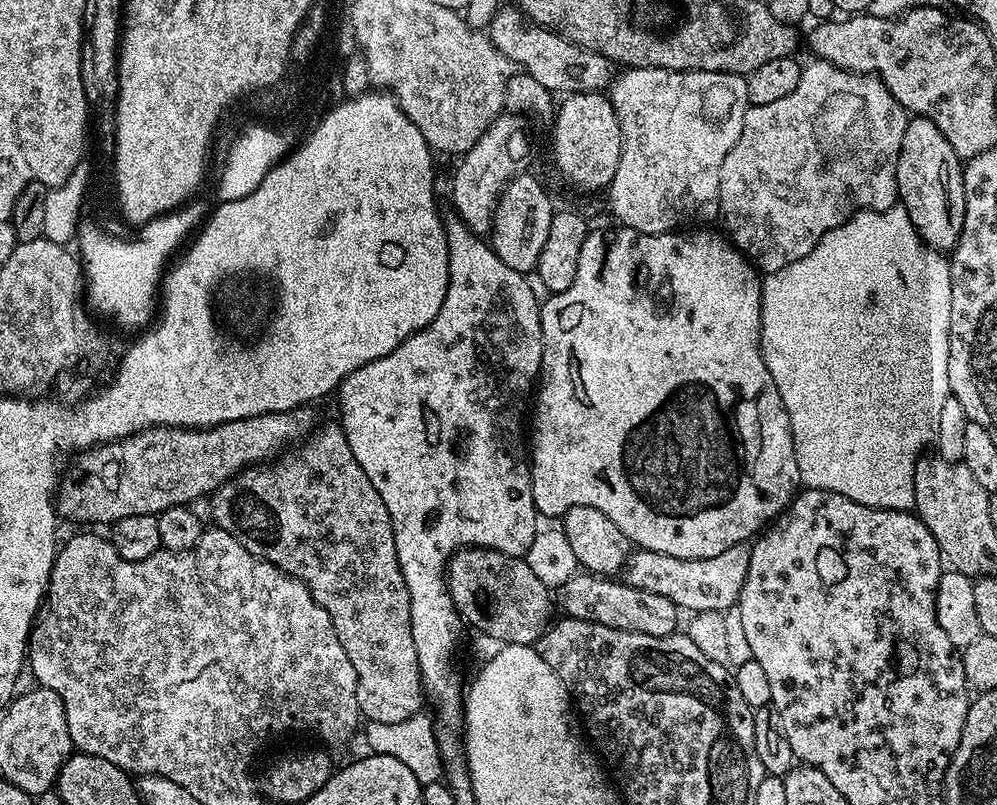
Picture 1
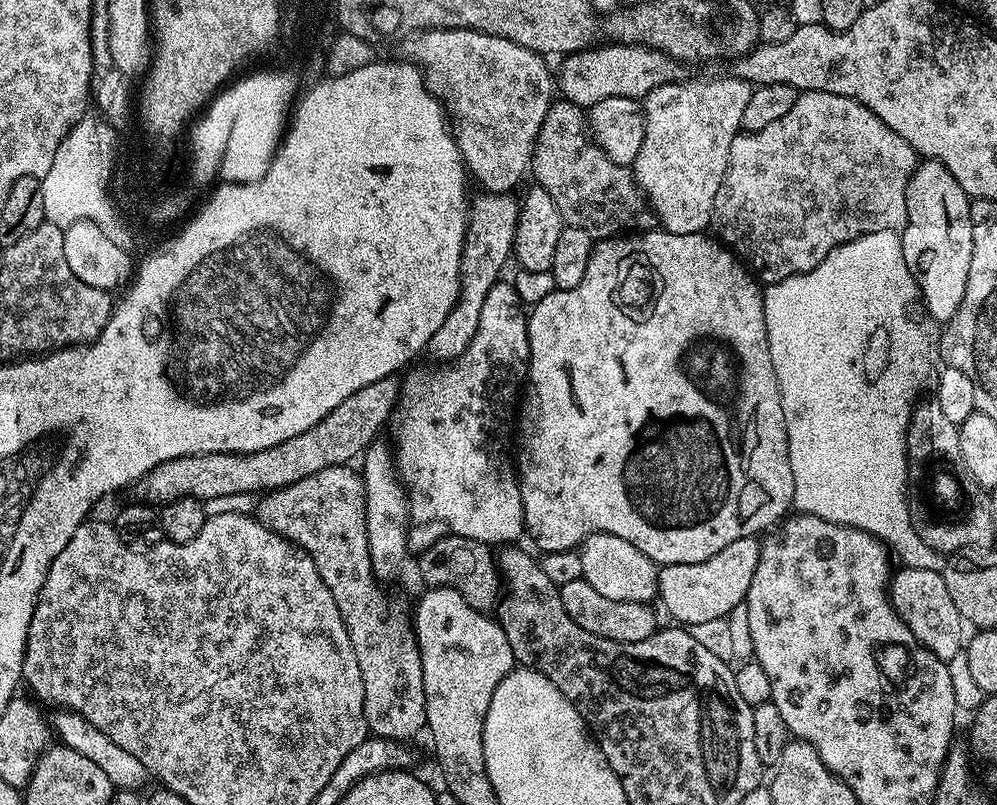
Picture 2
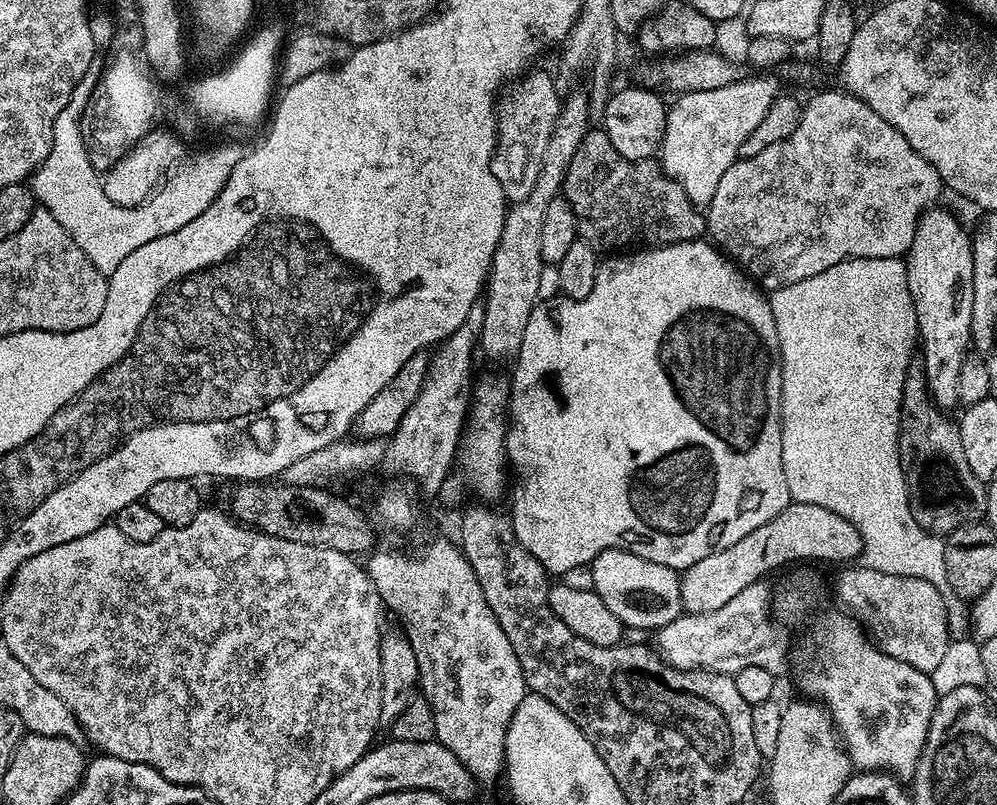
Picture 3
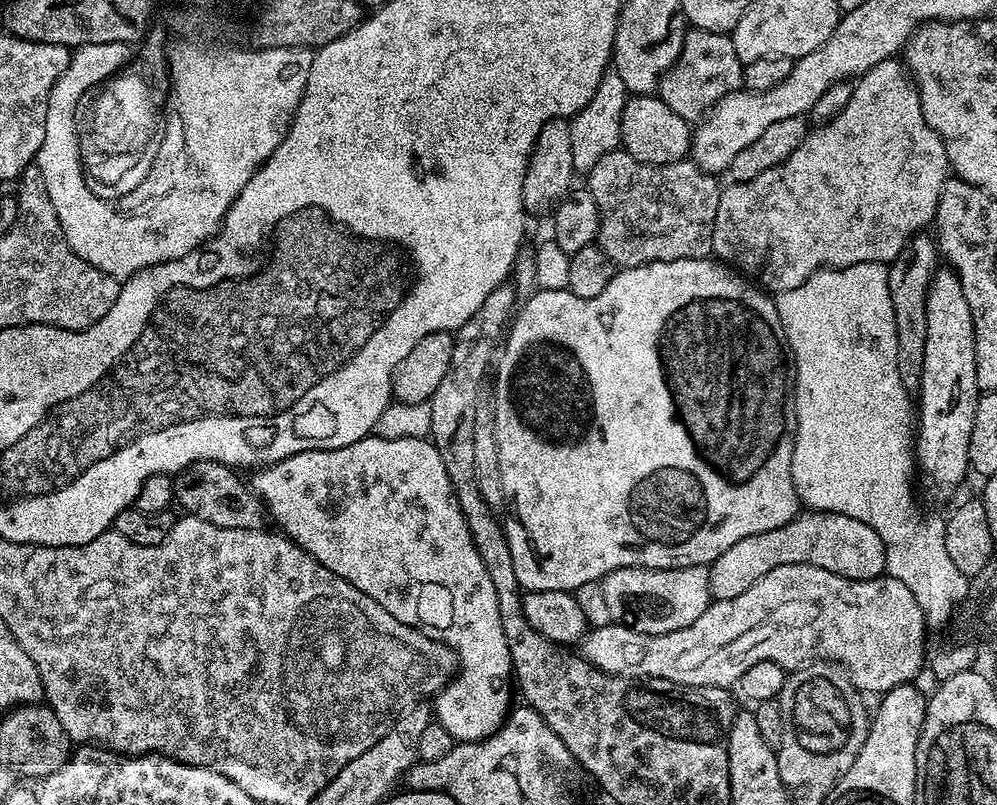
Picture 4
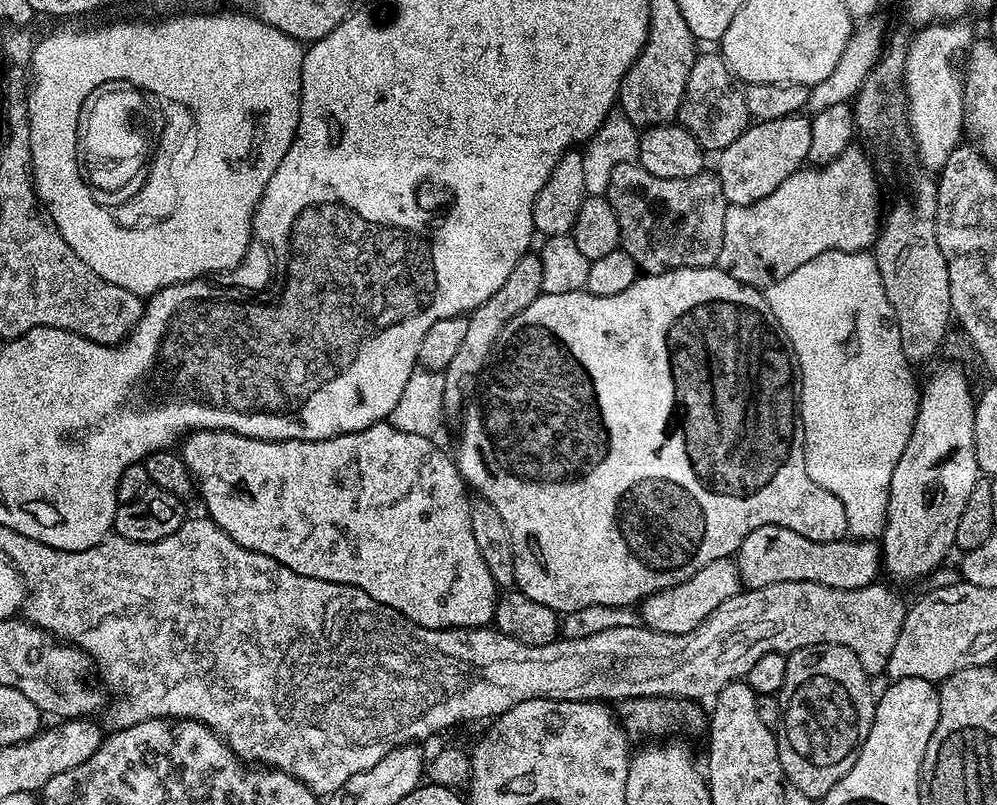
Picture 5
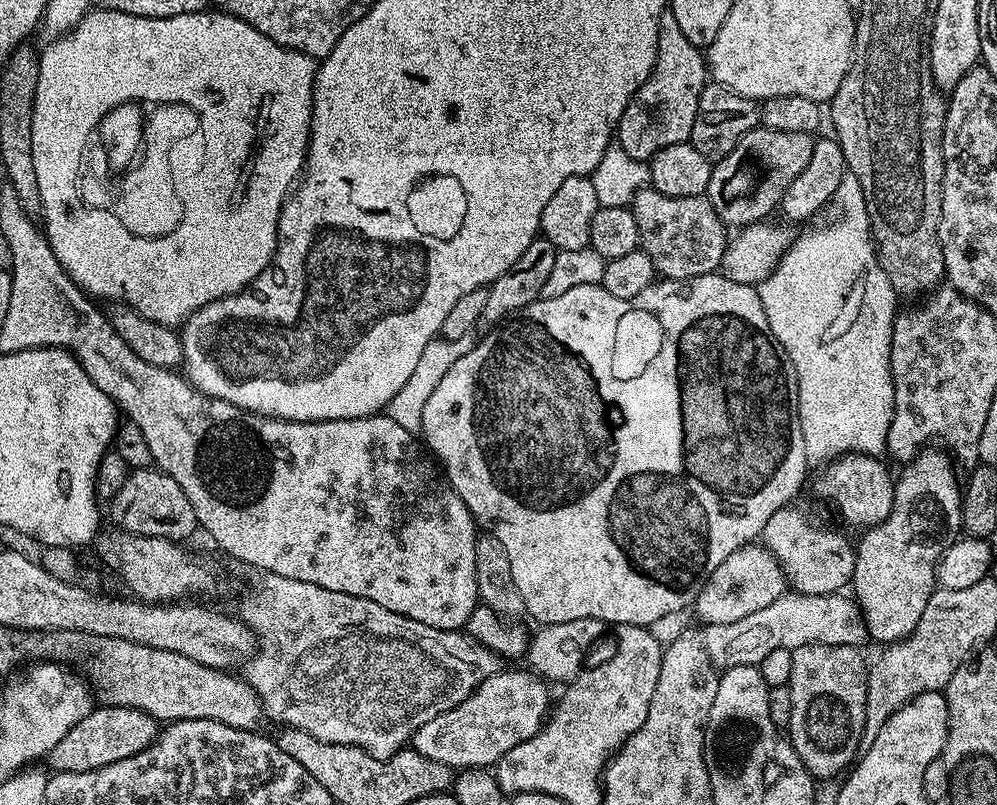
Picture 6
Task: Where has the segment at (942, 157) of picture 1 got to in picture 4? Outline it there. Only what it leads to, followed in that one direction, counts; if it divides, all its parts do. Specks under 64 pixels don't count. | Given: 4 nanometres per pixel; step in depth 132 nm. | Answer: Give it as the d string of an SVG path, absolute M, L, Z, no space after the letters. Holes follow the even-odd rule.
M937 267L936 273L932 275L932 281L928 287L928 297L926 298L926 362L922 366L922 378L918 389L918 427L914 432L914 460L924 471L924 476L936 488L952 488L955 484L960 484L964 480L964 475L969 475L970 465L968 463L968 447L970 446L970 430L974 430L974 410L978 406L981 398L981 390L978 386L978 377L974 374L974 322L970 314L970 305L966 302L966 294L962 292L962 286L956 273L951 267Z

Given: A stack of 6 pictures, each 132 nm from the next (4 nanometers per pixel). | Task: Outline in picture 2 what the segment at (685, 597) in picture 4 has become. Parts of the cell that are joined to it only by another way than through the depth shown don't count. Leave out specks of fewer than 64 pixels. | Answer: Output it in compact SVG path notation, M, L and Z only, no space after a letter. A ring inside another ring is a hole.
M595 532L581 539L578 551L582 558L582 578L590 582L590 586L594 586L598 594L614 602L652 604L657 599L658 565L650 558L646 558L642 550L630 546L626 538Z

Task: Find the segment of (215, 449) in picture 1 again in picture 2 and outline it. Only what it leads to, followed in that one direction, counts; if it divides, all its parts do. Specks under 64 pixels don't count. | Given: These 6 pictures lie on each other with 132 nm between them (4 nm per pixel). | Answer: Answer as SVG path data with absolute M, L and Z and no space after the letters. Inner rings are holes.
M399 375L378 378L370 386L362 386L358 394L350 394L334 411L326 414L318 426L310 426L298 438L290 438L270 450L258 450L254 454L210 454L209 456L183 456L170 462L162 462L153 472L147 472L142 481L143 499L153 506L169 504L178 498L194 498L206 501L223 495L242 492L258 494L267 490L285 488L318 470L326 470L339 464L351 465L352 459L363 457L371 444L377 443L380 431L388 418L393 417L402 391Z

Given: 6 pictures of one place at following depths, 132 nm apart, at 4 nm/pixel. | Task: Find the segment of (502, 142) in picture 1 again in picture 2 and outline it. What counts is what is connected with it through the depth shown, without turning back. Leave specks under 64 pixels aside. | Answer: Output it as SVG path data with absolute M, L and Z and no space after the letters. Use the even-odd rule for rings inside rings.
M509 192L479 193L480 197L471 201L468 209L468 229L464 235L462 246L462 262L460 263L460 289L458 298L446 314L446 322L430 338L426 352L438 362L457 360L470 346L474 338L474 330L478 330L478 317L482 314L482 302L486 302L486 294L501 279L500 271L504 263L512 256L514 234L516 233L517 216L520 213L517 197Z

